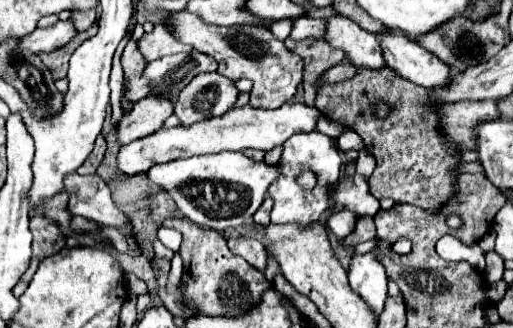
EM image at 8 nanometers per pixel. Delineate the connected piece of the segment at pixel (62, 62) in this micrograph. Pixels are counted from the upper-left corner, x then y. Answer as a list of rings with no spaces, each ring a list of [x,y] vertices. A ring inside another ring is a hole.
[[[92,25],[90,29],[86,29],[86,31],[82,31],[82,33],[78,33],[68,45],[64,45],[64,47],[60,47],[60,49],[56,49],[56,51],[52,51],[52,53],[40,53],[40,59],[44,61],[44,65],[52,71],[52,75],[54,75],[54,79],[62,79],[62,77],[66,77],[66,71],[68,71],[68,59],[70,59],[70,55],[74,53],[74,49],[78,47],[78,45],[82,45],[86,39],[90,39],[94,33],[96,33],[96,25]]]

